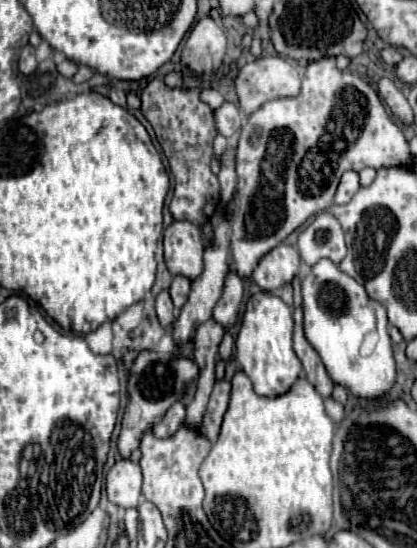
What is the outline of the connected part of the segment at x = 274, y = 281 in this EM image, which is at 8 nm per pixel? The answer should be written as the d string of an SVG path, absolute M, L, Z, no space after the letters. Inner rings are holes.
M278 244L260 260L258 268L252 274L252 280L262 290L274 290L278 286L290 284L296 276L300 276L298 250L288 244Z

